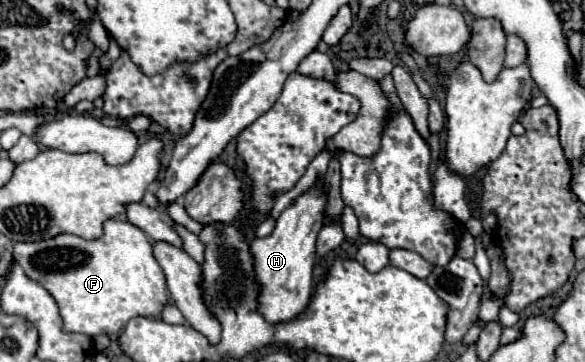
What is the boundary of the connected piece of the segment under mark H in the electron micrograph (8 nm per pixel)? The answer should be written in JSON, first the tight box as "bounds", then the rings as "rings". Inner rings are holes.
{"bounds":[251,176,325,322],"rings":[[[319,176],[317,184],[299,194],[289,208],[281,212],[273,232],[265,238],[251,240],[251,252],[255,256],[255,272],[261,284],[259,312],[267,322],[283,322],[295,318],[309,302],[313,288],[315,266],[315,242],[321,226],[325,224],[325,186]]]}

